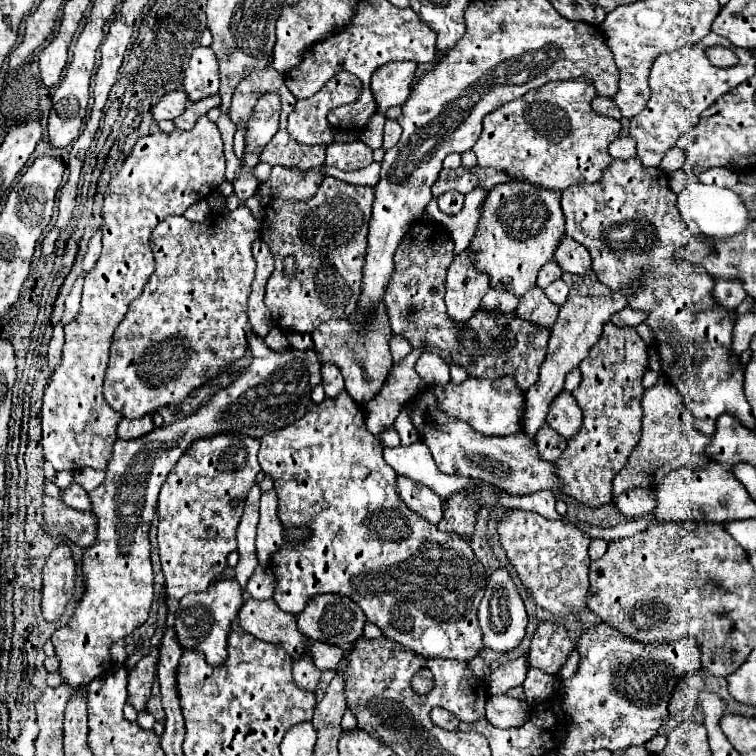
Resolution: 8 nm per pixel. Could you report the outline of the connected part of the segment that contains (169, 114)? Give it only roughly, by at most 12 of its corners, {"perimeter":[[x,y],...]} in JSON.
{"perimeter":[[168,92],[154,108],[156,120],[174,120],[186,108],[184,92]]}

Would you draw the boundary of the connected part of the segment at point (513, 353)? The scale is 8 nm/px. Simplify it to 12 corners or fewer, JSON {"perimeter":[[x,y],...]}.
{"perimeter":[[422,220],[394,254],[392,334],[474,378],[538,380],[550,328],[478,310],[450,320],[454,242]]}

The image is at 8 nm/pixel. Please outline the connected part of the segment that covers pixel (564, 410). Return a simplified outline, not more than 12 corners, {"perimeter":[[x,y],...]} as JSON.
{"perimeter":[[570,392],[550,404],[546,422],[564,438],[582,428],[582,410]]}

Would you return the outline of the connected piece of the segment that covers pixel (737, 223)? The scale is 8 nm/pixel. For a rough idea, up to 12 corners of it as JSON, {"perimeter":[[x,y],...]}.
{"perimeter":[[692,180],[678,194],[686,222],[726,240],[748,208],[734,190]]}

